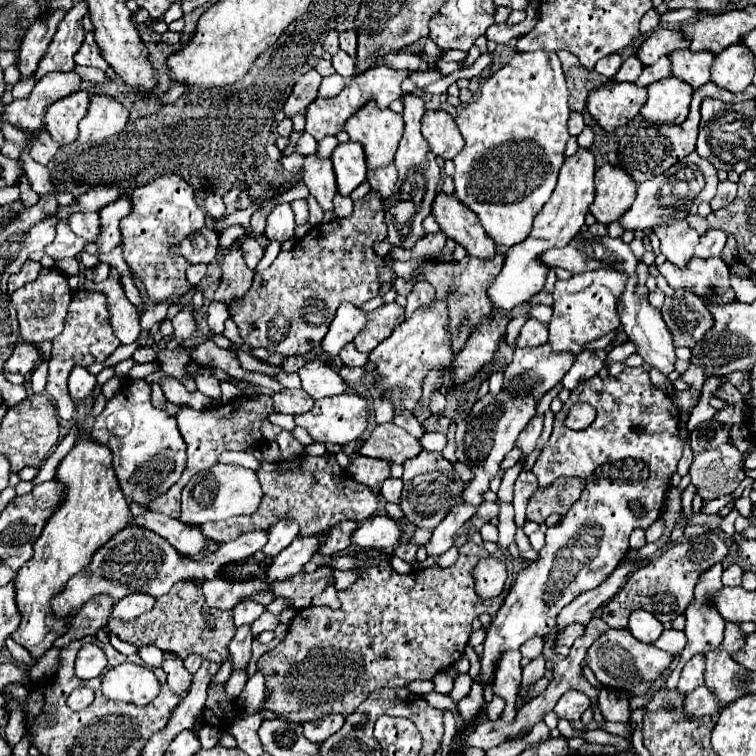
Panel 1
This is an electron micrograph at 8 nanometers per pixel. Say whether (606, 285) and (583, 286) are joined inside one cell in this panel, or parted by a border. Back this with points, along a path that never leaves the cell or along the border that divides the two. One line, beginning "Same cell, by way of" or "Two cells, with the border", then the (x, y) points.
Same cell, by way of (594, 274)

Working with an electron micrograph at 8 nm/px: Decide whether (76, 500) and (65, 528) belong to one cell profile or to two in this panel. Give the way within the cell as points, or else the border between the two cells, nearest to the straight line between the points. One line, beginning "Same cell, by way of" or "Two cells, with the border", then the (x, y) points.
Same cell, by way of (73, 514)

